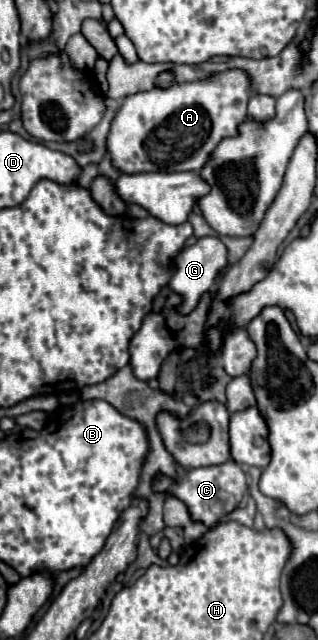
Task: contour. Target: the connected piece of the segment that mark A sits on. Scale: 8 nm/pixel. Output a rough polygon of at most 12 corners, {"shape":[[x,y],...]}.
{"shape":[[249,78],[127,96],[107,136],[123,174],[201,170],[247,118]]}

